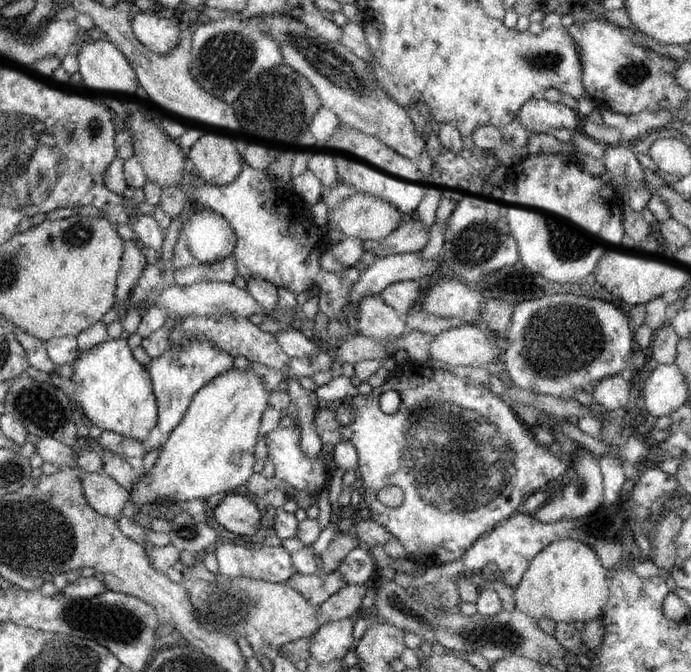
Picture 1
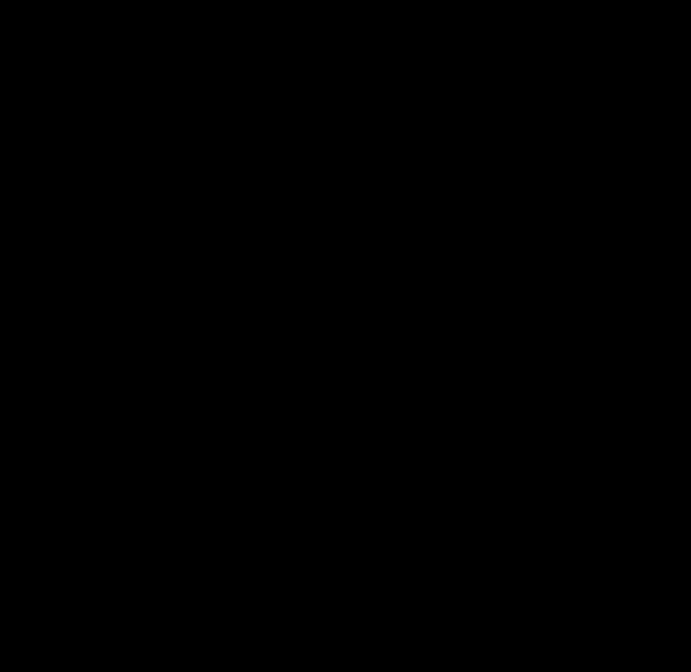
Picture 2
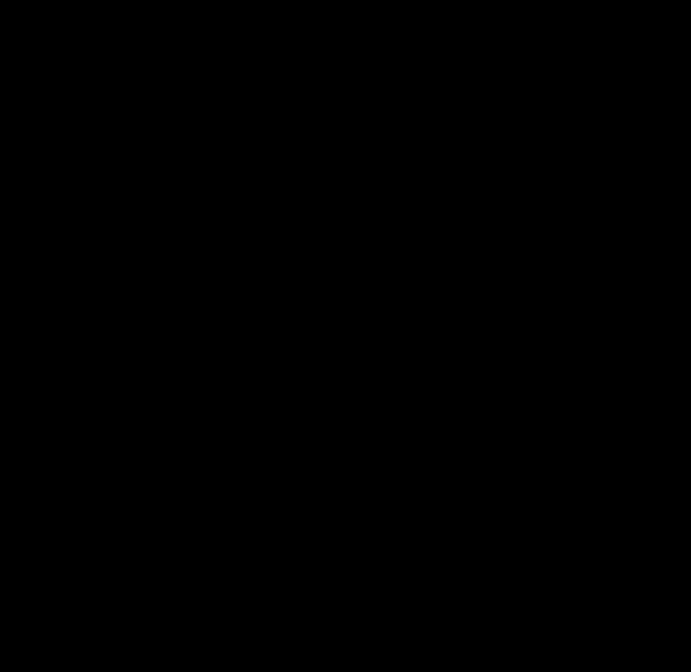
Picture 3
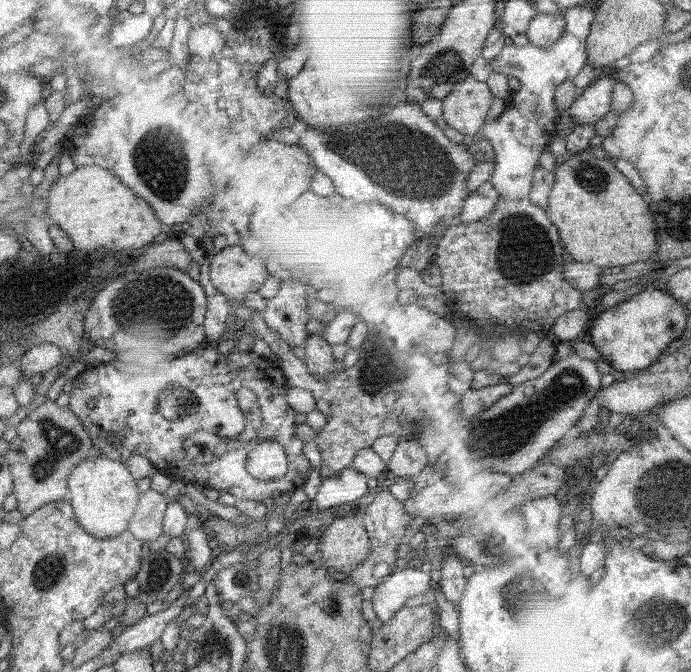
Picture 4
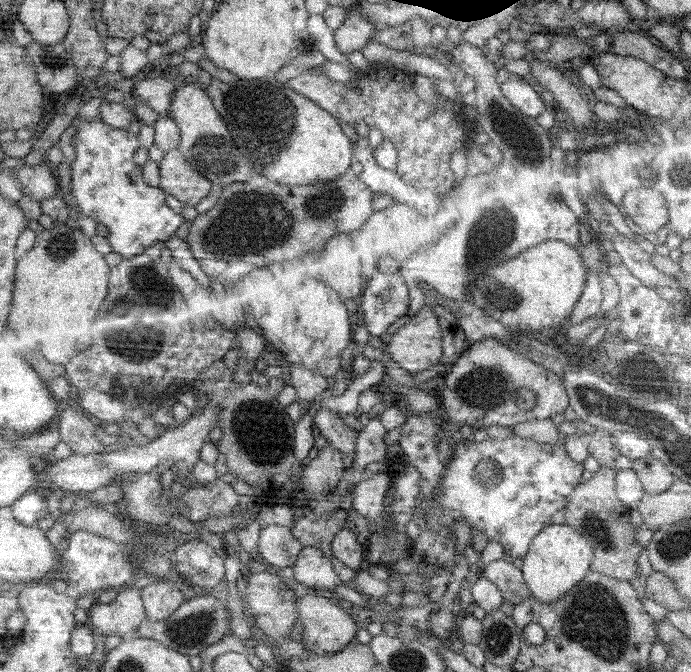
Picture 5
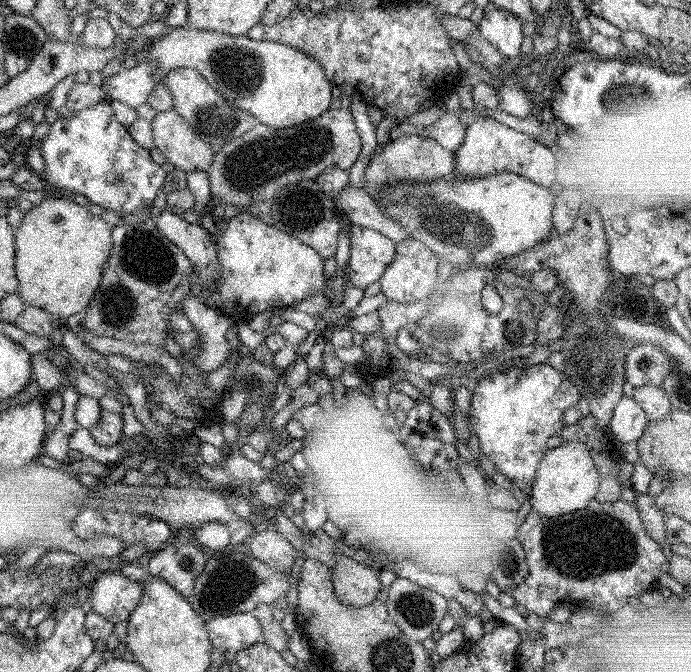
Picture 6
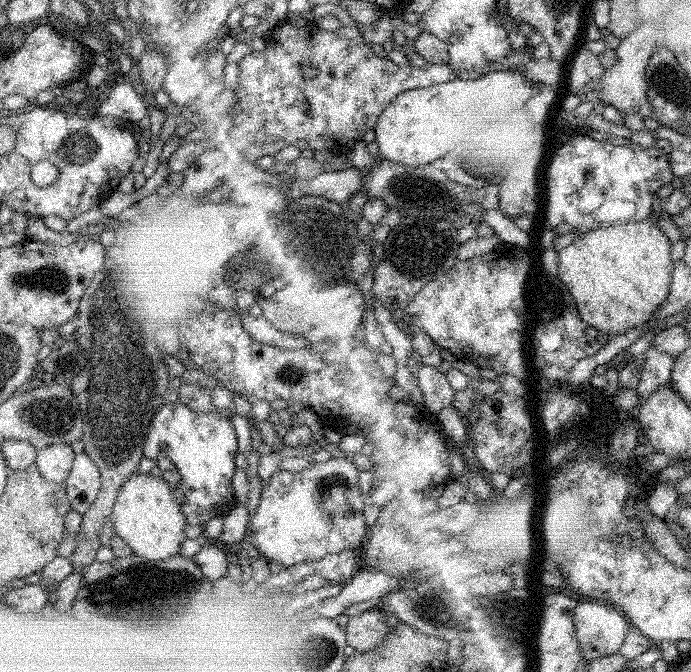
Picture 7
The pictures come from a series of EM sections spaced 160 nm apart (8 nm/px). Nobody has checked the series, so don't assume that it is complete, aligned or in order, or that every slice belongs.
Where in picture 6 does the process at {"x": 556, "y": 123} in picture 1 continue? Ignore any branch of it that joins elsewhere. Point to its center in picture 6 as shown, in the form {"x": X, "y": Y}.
{"x": 505, "y": 31}

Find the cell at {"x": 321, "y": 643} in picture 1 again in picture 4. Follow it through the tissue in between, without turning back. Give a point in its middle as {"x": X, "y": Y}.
{"x": 394, "y": 590}

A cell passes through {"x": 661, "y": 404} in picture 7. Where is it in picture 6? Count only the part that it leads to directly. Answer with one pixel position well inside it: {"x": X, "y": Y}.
{"x": 13, "y": 440}

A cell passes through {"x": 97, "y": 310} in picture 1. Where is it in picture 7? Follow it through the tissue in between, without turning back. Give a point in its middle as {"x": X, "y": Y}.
{"x": 616, "y": 273}

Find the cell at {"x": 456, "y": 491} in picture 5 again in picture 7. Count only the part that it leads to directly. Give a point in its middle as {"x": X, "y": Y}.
{"x": 200, "y": 445}

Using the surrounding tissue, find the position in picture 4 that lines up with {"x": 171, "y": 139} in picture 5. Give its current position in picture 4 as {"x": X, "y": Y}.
{"x": 472, "y": 61}

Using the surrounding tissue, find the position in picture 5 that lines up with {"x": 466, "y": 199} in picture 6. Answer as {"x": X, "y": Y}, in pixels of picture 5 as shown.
{"x": 489, "y": 259}

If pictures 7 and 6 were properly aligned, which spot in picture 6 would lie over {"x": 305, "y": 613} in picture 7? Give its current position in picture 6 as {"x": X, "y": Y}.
{"x": 428, "y": 571}

